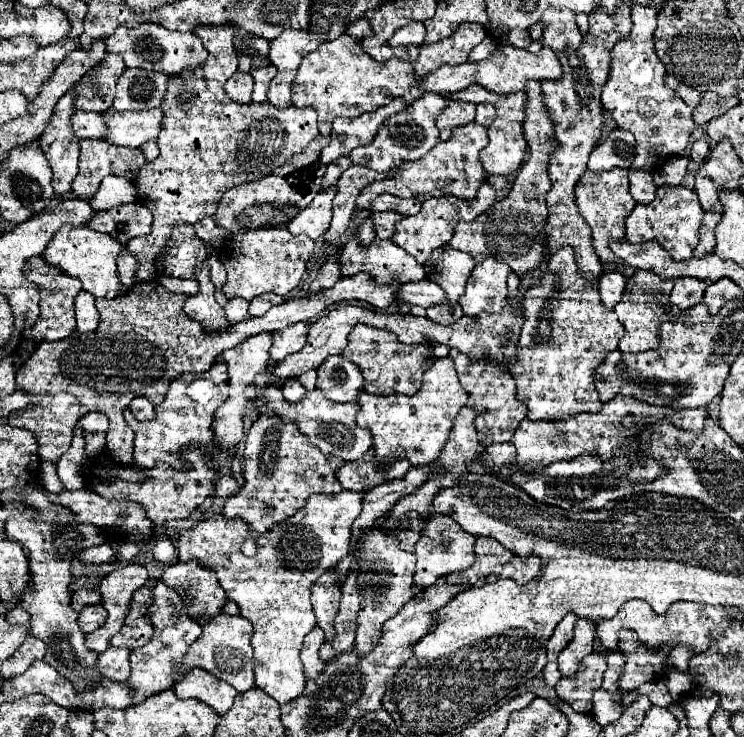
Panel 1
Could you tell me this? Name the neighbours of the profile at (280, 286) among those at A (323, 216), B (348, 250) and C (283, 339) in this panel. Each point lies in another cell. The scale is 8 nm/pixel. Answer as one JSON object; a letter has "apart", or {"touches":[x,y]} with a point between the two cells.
{"A":{"touches":[299,234]},"B":"apart","C":"apart"}

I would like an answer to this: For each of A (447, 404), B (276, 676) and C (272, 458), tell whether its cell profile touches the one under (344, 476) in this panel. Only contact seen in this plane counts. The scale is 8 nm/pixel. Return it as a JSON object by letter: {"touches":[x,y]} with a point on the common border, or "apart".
{"A":{"touches":[395,459]},"B":{"touches":[353,491]},"C":{"touches":[336,478]}}

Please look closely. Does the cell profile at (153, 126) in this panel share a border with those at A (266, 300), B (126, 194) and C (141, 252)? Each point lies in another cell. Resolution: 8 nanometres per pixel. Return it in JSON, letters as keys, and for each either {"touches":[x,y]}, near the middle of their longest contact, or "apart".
{"A":"apart","B":"apart","C":{"touches":[161,122]}}

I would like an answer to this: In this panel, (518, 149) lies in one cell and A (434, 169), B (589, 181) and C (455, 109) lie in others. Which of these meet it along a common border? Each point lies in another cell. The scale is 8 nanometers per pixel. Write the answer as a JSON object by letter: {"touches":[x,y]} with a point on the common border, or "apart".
{"A":{"touches":[481,151]},"B":"apart","C":{"touches":[464,101]}}

